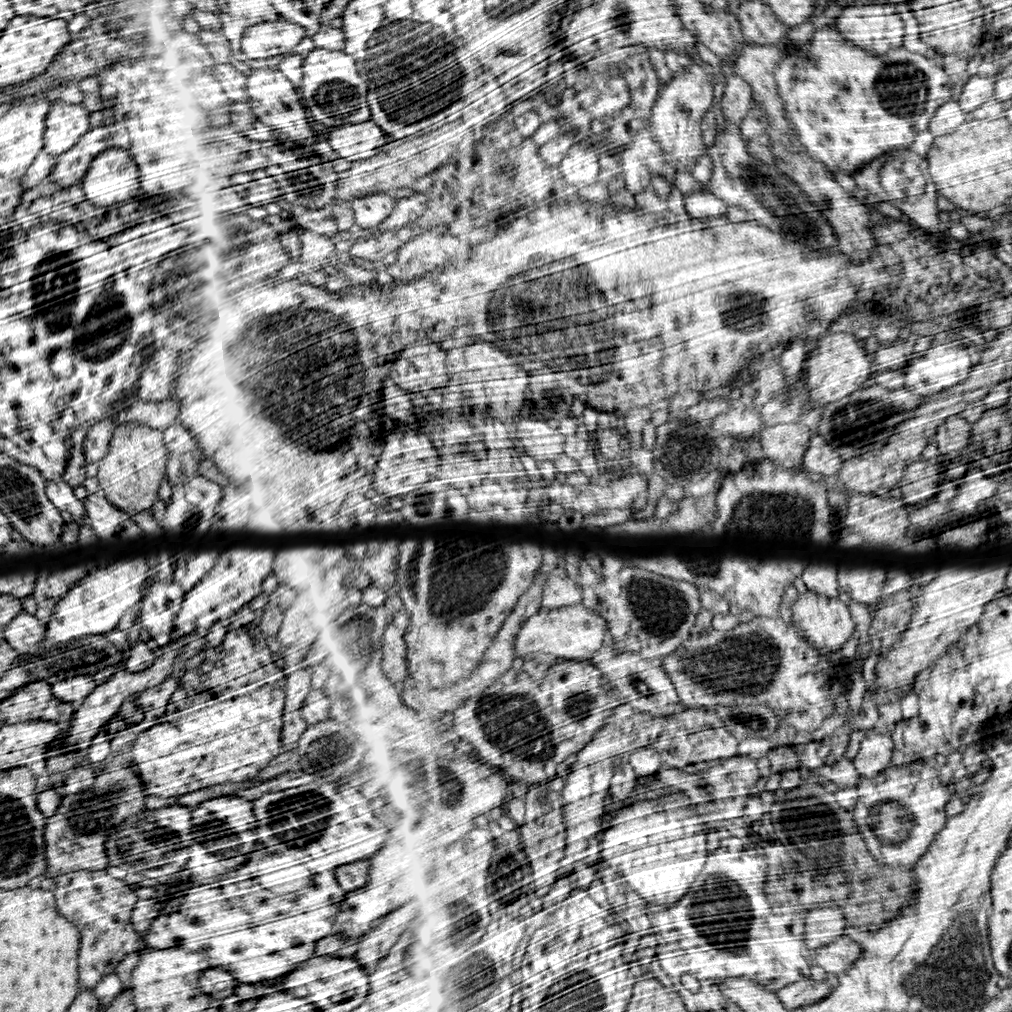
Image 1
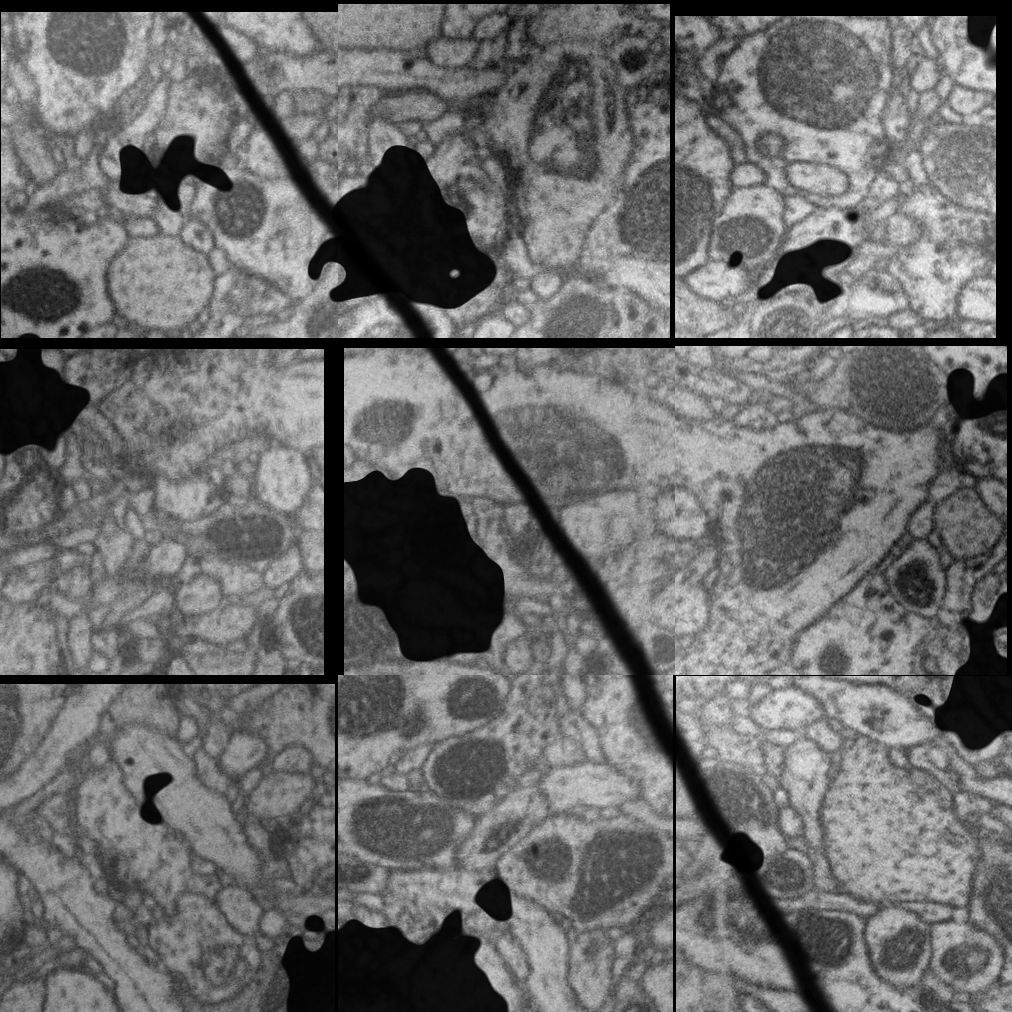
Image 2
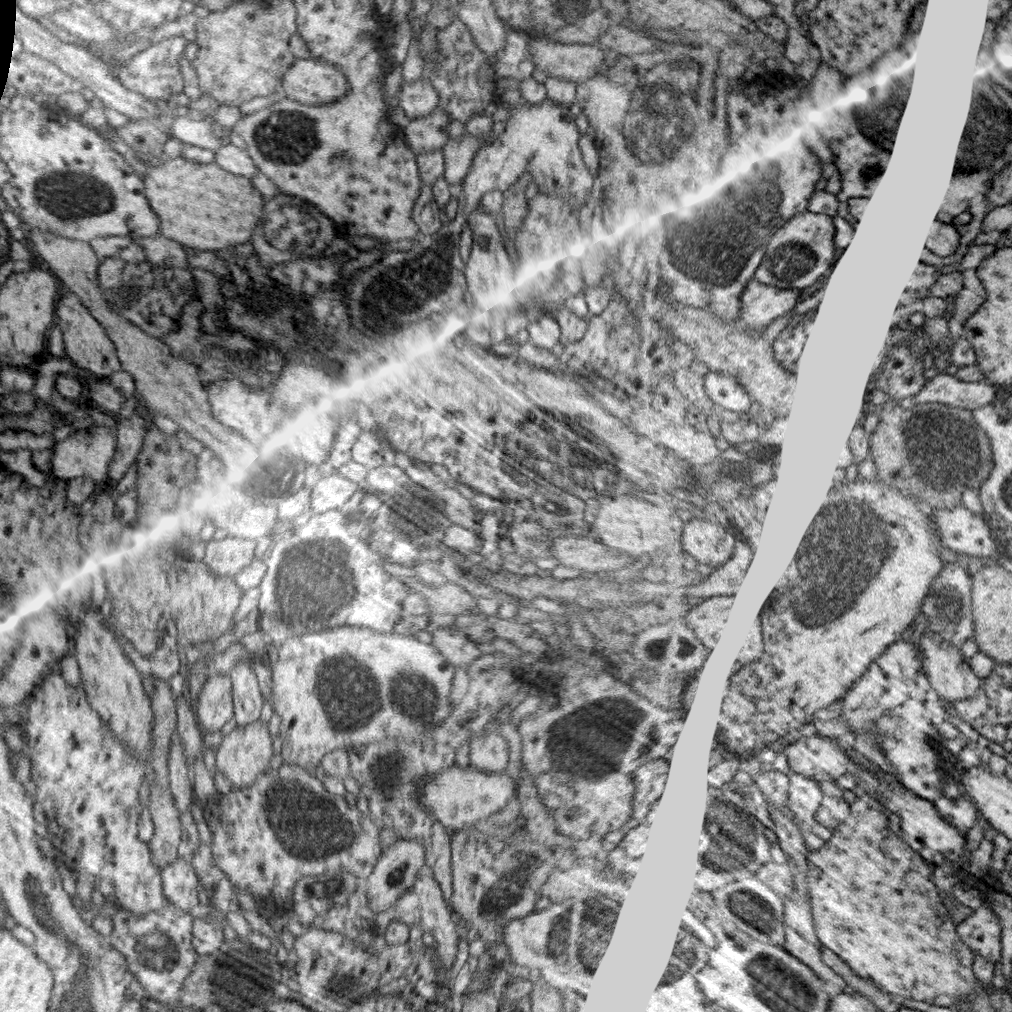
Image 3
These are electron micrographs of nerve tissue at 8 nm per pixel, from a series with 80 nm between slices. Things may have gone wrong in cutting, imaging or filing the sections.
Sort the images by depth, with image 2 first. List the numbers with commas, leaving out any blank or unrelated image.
2, 1, 3

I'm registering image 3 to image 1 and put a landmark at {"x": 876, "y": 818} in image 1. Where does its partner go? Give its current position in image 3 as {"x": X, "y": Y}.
{"x": 170, "y": 951}

